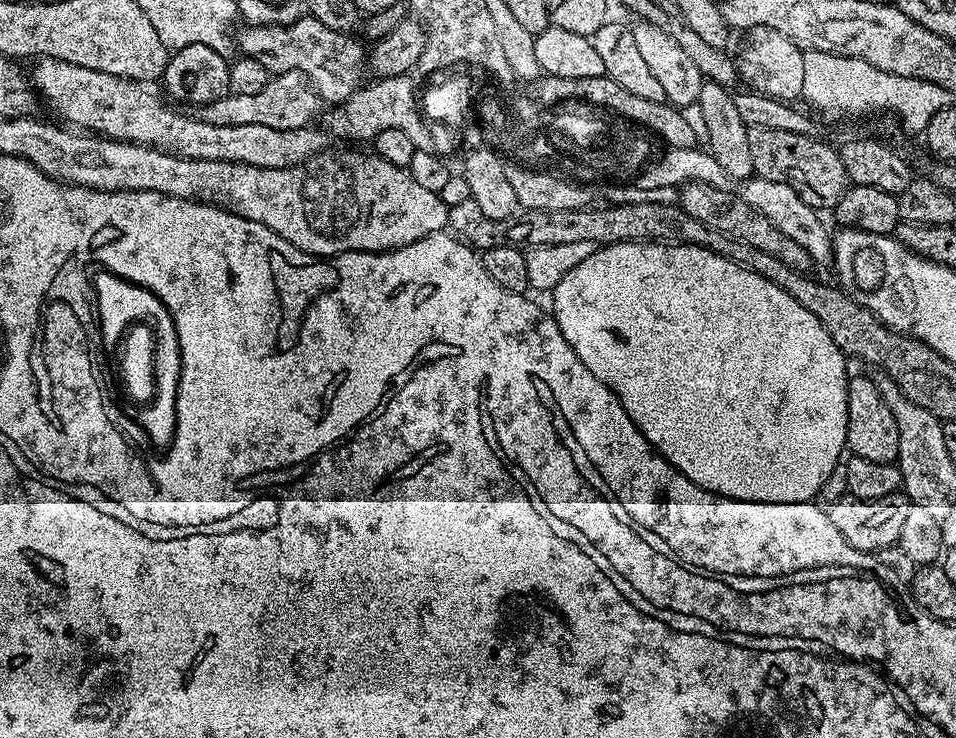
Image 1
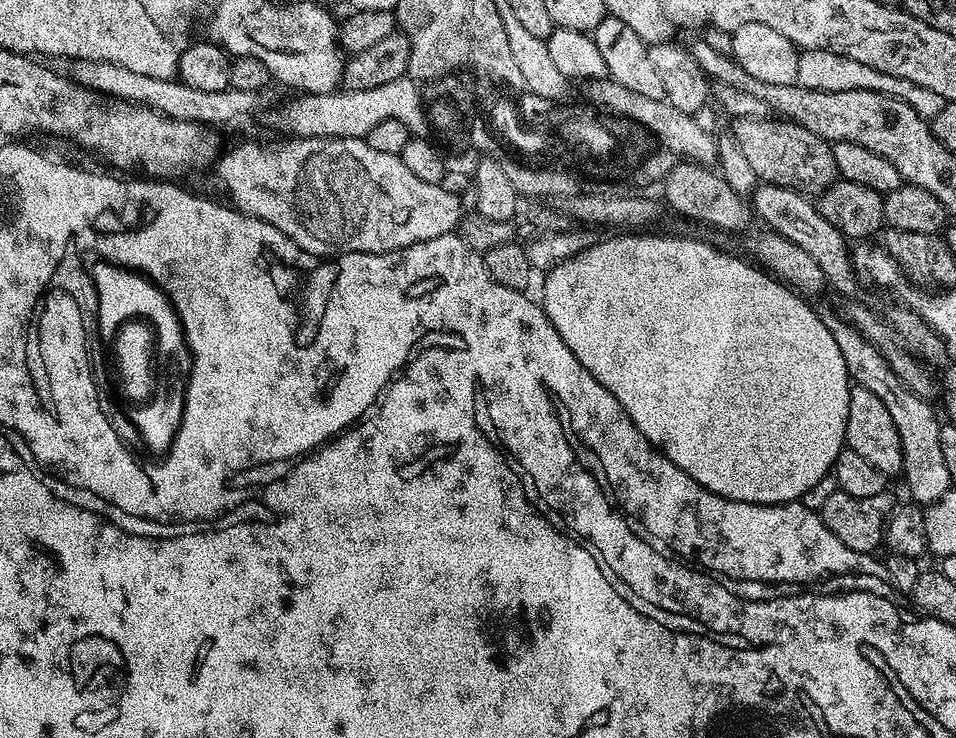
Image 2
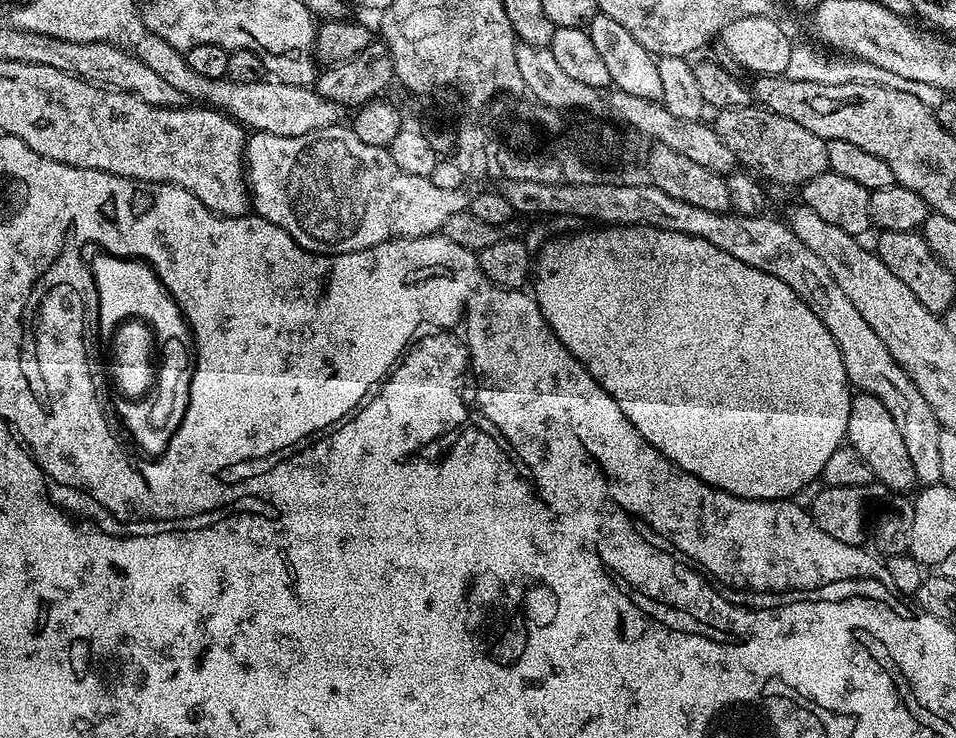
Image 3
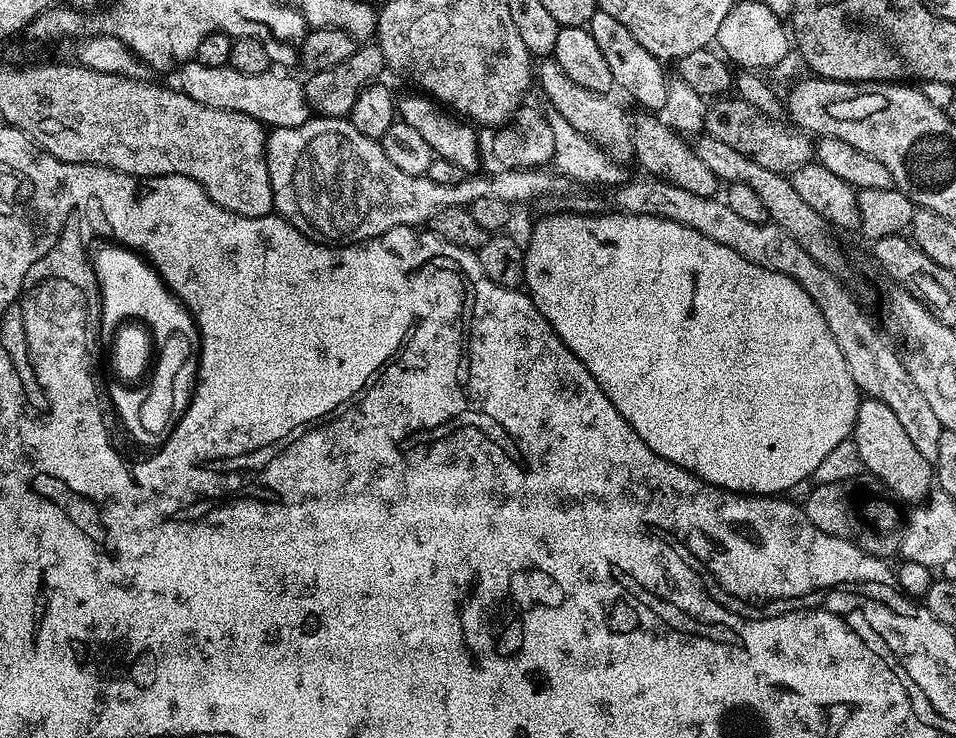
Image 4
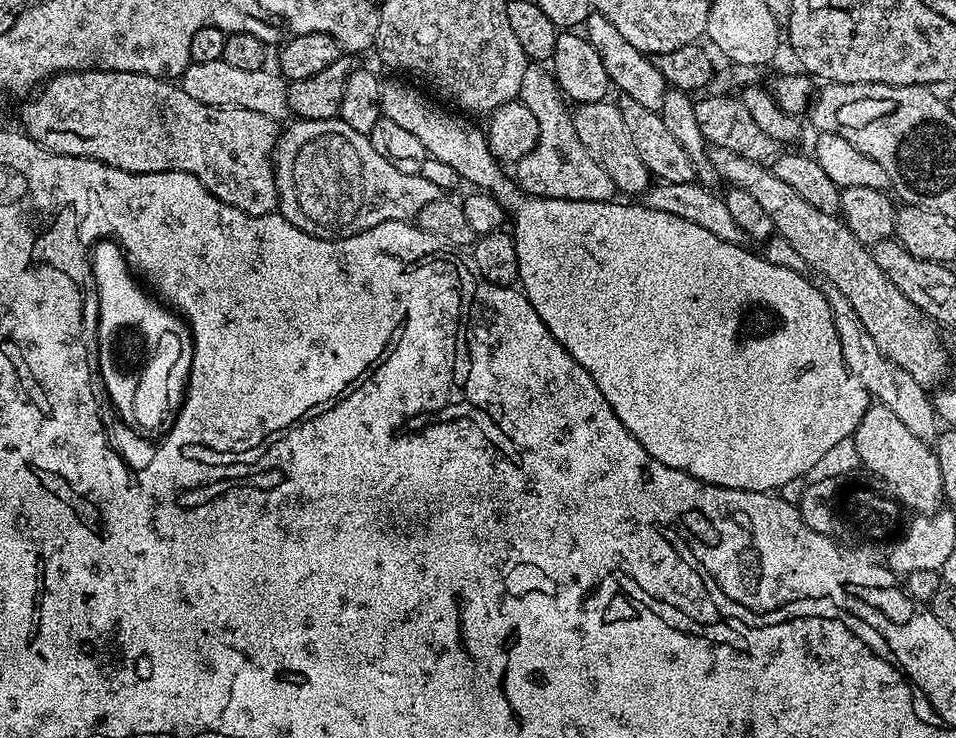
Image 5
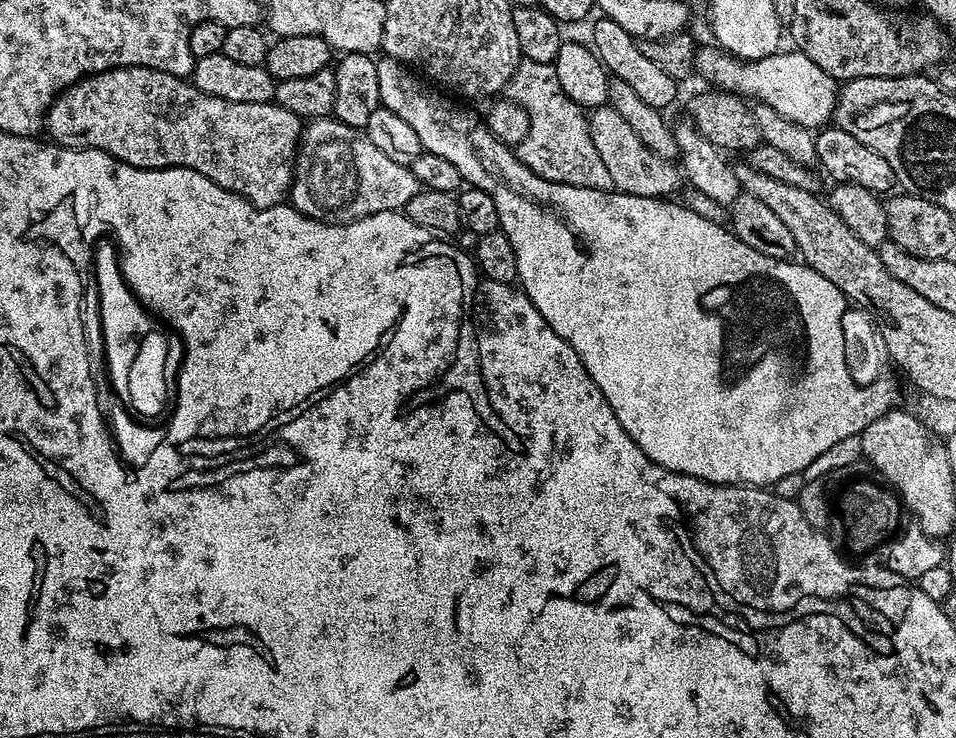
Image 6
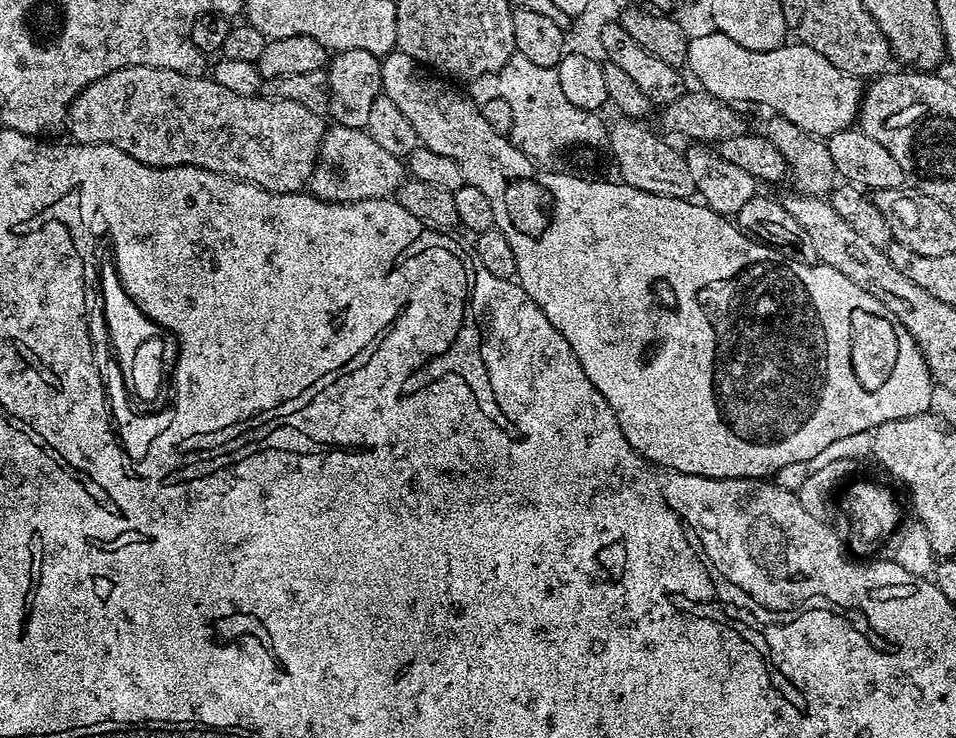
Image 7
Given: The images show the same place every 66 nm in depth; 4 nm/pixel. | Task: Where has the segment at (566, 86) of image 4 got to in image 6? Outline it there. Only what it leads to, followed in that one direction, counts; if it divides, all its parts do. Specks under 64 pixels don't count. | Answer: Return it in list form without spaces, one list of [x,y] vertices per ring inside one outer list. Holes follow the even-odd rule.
[[[609,106],[595,109],[588,124],[592,144],[610,172],[612,188],[615,191],[639,196],[672,198],[677,195],[675,192],[680,187],[685,187],[686,177],[681,165],[671,160],[664,160],[658,154],[651,152],[616,109]]]

